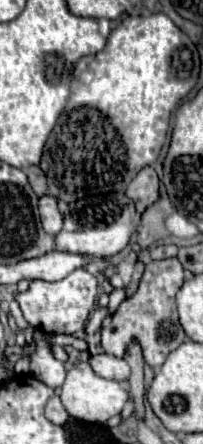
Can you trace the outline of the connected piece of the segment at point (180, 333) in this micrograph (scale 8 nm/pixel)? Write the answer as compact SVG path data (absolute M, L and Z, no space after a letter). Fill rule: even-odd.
M166 258L146 264L146 272L142 276L138 292L120 304L120 308L112 316L112 324L102 330L104 352L120 358L124 356L128 344L132 340L138 340L144 352L144 360L152 368L162 366L166 356L186 340L186 334L178 322L178 312L174 302L174 296L180 290L182 282L184 282L184 268L178 262L178 258ZM164 330L166 330L166 342L164 342ZM164 348L166 348L166 356L164 356Z

